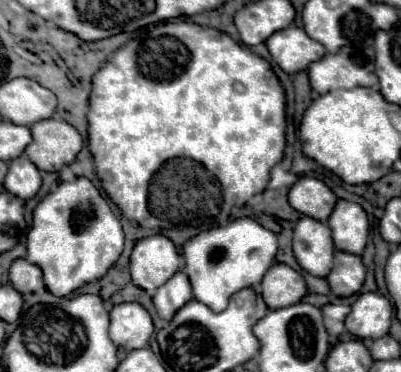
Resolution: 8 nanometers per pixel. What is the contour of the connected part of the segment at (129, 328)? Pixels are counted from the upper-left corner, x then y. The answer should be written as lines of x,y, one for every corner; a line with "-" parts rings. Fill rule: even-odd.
138,302
116,304
110,310
110,340
126,352
146,348
152,332
150,314

